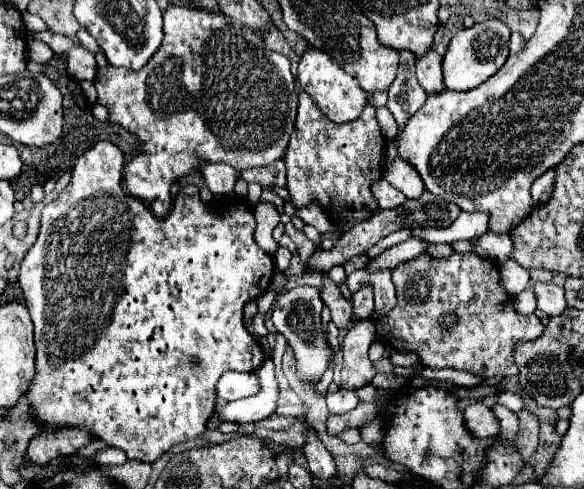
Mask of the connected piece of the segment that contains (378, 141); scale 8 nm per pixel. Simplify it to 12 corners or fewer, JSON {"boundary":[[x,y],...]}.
{"boundary":[[300,93],[284,157],[292,203],[342,231],[378,207],[384,137],[368,103],[328,121]]}

